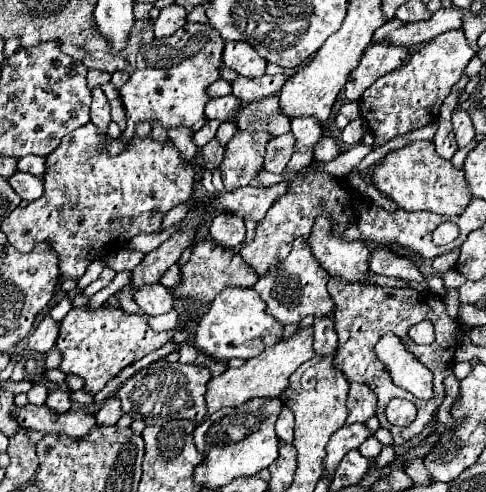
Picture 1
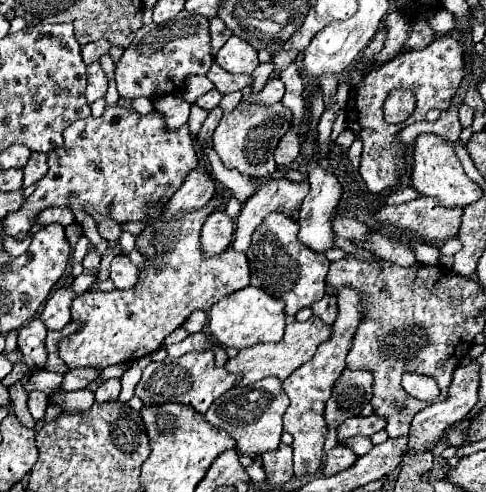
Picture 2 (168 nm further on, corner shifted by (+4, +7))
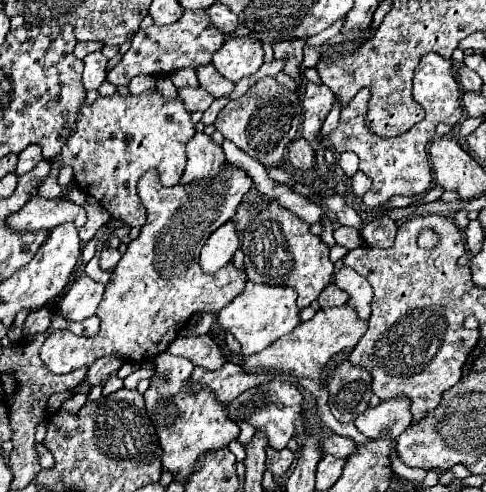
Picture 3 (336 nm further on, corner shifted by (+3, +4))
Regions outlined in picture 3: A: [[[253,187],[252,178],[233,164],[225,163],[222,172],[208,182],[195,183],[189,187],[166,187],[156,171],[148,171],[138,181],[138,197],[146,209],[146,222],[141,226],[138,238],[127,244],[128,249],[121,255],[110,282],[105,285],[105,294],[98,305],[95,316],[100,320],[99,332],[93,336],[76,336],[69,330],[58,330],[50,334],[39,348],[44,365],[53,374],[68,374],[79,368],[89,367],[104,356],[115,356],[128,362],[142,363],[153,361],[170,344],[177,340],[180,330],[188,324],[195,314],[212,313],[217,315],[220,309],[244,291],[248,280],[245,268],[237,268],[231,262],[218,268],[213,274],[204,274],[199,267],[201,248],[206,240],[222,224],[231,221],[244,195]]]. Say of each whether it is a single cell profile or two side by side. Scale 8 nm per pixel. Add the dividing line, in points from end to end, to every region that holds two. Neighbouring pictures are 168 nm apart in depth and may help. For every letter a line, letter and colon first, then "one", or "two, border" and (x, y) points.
A: one

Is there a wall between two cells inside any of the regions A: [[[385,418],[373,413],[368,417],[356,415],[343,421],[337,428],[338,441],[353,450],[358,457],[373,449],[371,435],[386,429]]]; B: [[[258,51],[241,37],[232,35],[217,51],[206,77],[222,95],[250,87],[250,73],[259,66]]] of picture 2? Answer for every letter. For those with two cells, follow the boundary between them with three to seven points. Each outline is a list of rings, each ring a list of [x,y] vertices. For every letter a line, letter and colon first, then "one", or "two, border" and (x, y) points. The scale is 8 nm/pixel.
A: two, border (369, 438), (367, 436), (355, 435), (342, 442)
B: two, border (214, 62), (231, 73), (249, 74)

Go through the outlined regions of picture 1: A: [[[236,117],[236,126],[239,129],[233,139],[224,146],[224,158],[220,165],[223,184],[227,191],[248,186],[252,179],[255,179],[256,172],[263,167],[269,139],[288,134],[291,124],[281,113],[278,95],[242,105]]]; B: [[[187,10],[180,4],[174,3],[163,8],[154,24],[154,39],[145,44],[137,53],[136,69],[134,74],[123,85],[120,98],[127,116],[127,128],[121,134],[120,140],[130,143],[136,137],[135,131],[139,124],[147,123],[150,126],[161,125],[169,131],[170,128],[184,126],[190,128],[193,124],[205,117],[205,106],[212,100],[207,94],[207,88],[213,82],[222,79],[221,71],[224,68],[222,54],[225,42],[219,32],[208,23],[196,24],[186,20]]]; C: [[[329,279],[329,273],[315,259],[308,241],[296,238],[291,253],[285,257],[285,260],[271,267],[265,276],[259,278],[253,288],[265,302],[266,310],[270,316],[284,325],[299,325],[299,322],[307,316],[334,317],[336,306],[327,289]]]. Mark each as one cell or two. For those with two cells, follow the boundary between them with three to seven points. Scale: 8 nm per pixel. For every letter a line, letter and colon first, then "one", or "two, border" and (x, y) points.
A: two, border (238, 130), (267, 132), (272, 137)
B: two, border (187, 23), (171, 35), (154, 38)
C: one

